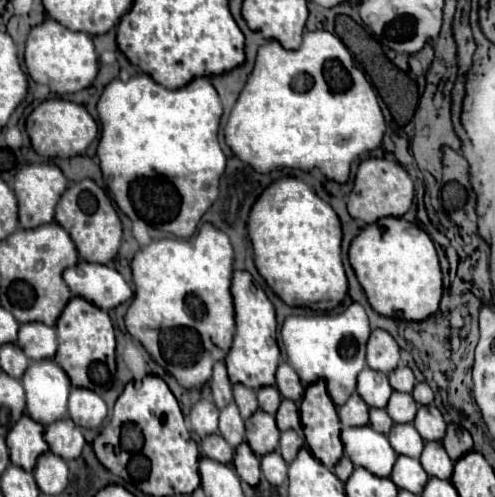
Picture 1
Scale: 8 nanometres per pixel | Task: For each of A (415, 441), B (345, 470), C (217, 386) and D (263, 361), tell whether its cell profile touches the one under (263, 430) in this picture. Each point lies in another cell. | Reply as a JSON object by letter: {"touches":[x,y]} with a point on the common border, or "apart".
{"A":"apart","B":"apart","C":"apart","D":"apart"}

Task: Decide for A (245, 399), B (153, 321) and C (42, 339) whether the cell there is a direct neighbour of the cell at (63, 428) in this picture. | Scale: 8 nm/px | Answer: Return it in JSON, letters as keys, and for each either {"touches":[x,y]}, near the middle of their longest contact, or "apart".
{"A":"apart","B":"apart","C":"apart"}

